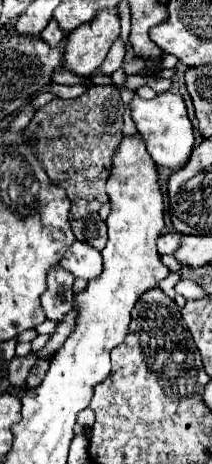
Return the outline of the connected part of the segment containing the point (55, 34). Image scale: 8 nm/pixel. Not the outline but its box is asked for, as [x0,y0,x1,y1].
[41,19,63,45]

